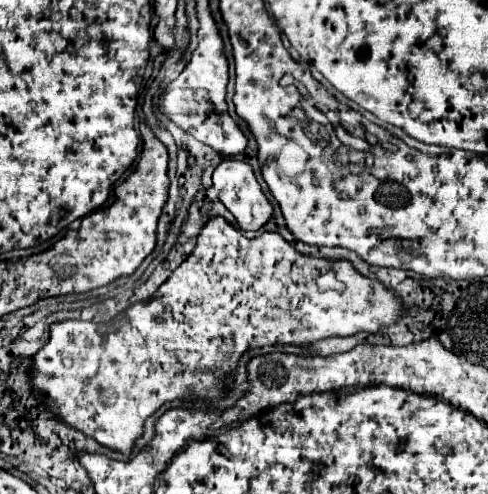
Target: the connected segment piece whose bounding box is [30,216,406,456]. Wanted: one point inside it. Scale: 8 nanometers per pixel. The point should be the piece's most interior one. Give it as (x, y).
(233, 293)

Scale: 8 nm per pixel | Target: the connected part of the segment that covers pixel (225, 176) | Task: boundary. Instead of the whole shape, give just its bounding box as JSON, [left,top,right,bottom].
[214,160,272,230]

